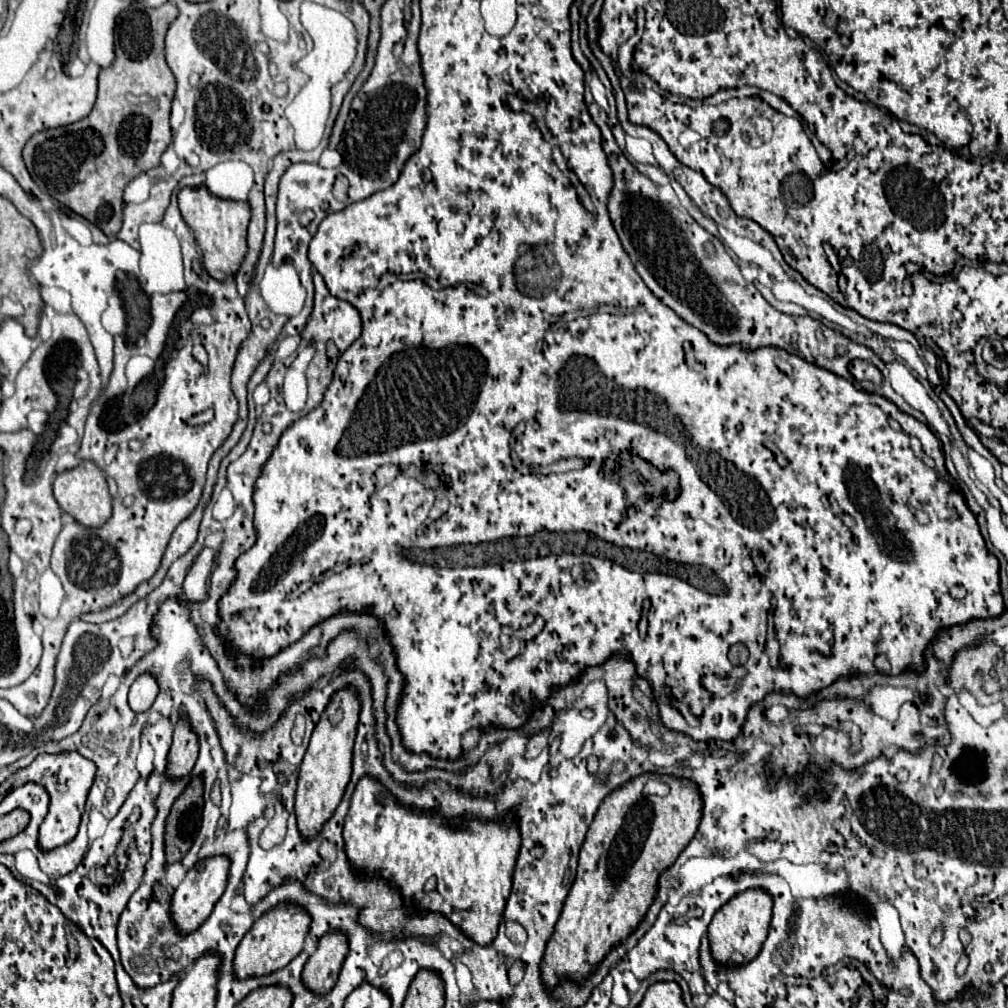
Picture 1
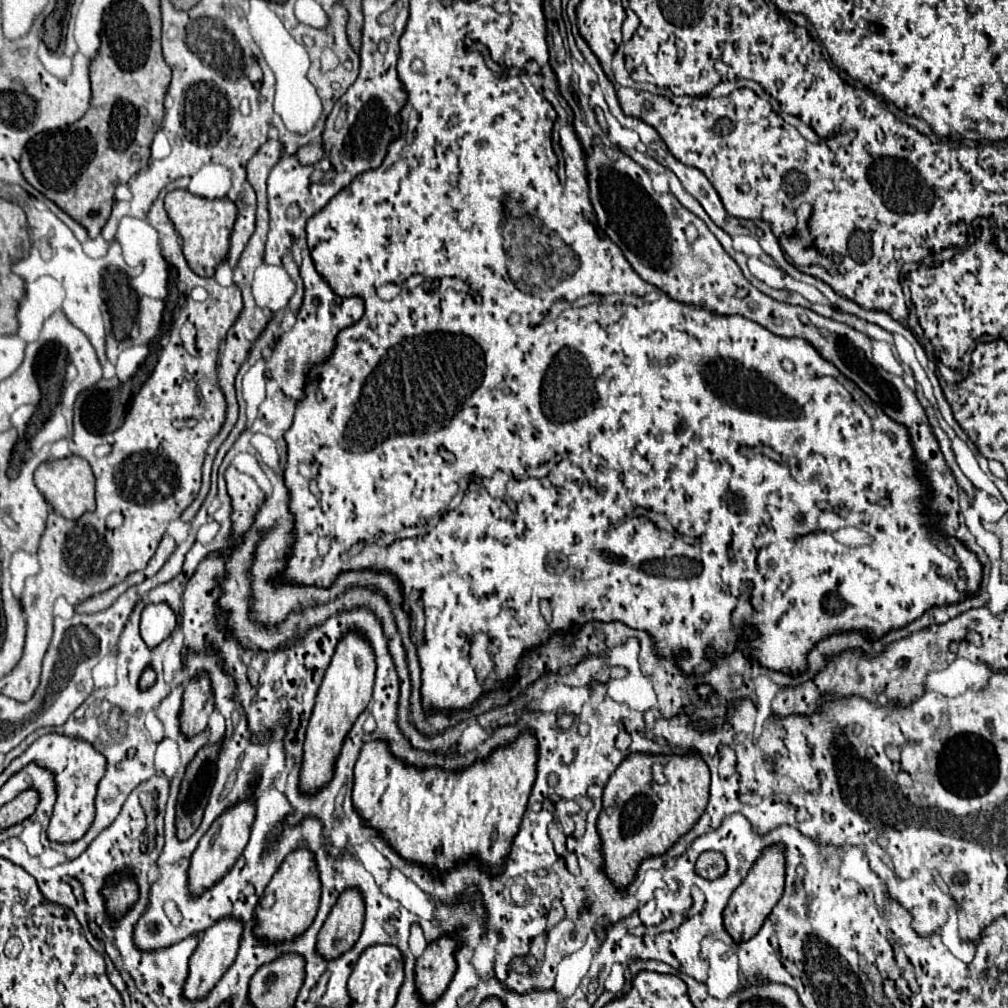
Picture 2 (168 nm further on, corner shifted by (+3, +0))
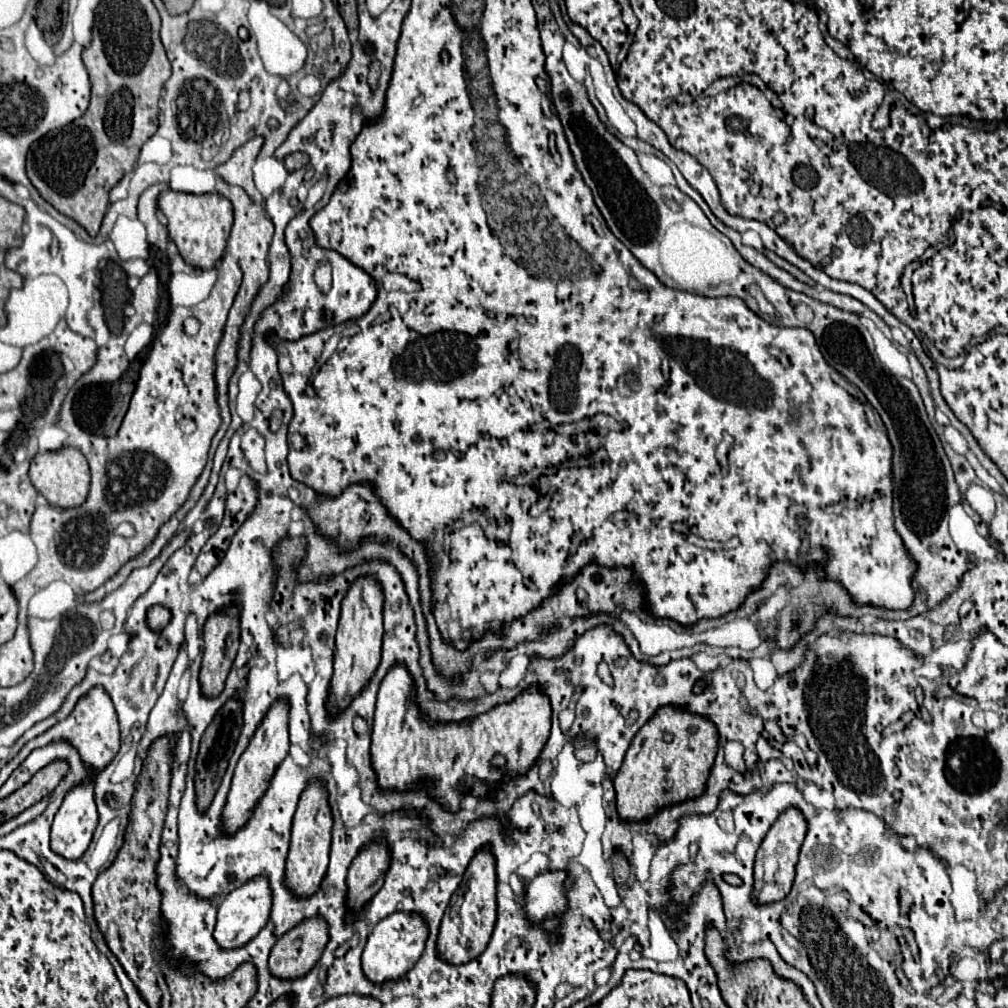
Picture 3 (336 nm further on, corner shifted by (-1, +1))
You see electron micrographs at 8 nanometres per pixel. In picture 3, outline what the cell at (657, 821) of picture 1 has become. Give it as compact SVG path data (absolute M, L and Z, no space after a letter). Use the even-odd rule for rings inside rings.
M673 707L659 709L635 735L619 773L613 777L617 815L627 823L643 823L665 807L697 799L705 793L717 755L717 729L711 721ZM665 735L673 737L665 741Z

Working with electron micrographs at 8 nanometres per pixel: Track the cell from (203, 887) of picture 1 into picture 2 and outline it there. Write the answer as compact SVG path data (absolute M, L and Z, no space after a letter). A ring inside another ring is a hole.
M243 800L243 802L235 802L233 806L229 806L221 816L217 816L217 820L211 824L211 828L205 832L205 836L201 838L193 858L191 858L191 866L189 866L189 884L191 884L191 892L193 894L201 894L203 890L207 890L209 886L213 886L215 882L219 882L235 864L235 860L241 856L243 848L247 846L249 840L249 832L255 820L255 806L253 800Z

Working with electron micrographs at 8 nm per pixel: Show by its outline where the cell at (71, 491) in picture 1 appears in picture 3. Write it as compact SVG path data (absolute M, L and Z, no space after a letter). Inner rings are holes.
M63 447L59 451L53 453L37 453L31 461L31 469L29 469L29 477L31 483L35 485L35 489L51 503L51 505L59 505L63 509L69 507L79 507L85 503L87 495L89 495L89 485L91 485L91 471L89 471L89 463L85 459L83 453L79 453L73 447Z

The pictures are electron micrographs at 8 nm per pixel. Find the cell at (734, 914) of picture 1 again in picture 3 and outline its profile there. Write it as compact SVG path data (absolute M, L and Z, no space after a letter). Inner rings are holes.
M787 809L769 829L767 837L763 839L757 859L755 859L755 883L753 883L753 901L755 905L769 905L773 901L781 901L789 895L793 877L795 877L795 865L799 847L805 839L805 819L797 809Z

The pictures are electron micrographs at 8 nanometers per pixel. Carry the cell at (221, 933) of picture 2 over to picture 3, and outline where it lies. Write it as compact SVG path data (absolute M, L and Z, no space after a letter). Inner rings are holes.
M255 877L253 881L229 893L229 897L225 897L217 909L217 923L213 931L217 945L221 949L245 947L265 927L269 919L269 909L271 909L271 893L269 893L269 883L265 881L265 877Z

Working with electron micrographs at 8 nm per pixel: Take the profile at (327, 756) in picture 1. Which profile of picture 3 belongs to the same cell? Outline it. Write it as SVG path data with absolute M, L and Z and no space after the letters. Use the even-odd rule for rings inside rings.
M357 579L341 605L341 619L337 629L335 665L331 677L329 697L325 701L327 713L337 715L345 711L351 701L369 685L381 663L383 639L383 593L373 579Z

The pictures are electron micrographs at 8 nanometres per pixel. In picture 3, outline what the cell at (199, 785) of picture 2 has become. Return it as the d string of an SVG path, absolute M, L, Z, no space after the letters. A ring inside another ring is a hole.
M227 701L221 711L215 715L213 723L207 727L203 739L201 739L201 745L199 745L199 755L197 755L197 761L195 761L195 795L197 795L197 809L199 813L205 813L215 797L215 791L221 783L221 777L225 775L225 769L227 769L227 763L229 763L229 757L233 755L233 749L235 749L235 743L237 743L237 737L241 733L241 701Z

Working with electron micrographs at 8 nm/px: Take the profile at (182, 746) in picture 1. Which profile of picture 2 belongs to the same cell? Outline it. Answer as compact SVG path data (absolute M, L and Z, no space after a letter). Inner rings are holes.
M201 672L197 678L191 678L183 694L183 712L181 712L181 730L187 736L195 736L205 730L211 712L215 710L211 680L207 672Z

